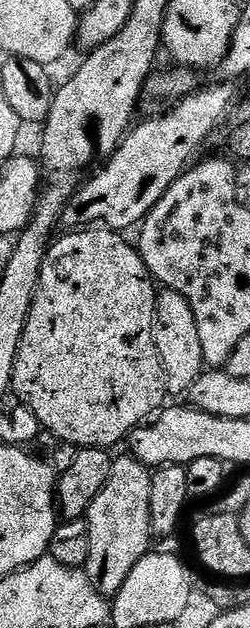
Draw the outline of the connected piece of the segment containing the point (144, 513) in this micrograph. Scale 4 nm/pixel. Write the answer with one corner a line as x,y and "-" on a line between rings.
125,454
121,457
118,455
113,461
113,473
107,482
107,486
103,486
99,498
95,498
95,502
91,502
87,517
89,537
91,538
91,554
89,555
87,571
89,581
93,583
95,590
99,590
99,594
103,597
112,598
116,596
117,591
127,582
127,576
131,574
131,570
135,570
139,561
149,555
151,551
149,543
154,543
155,540
151,526
152,481
150,469
140,464
132,454

